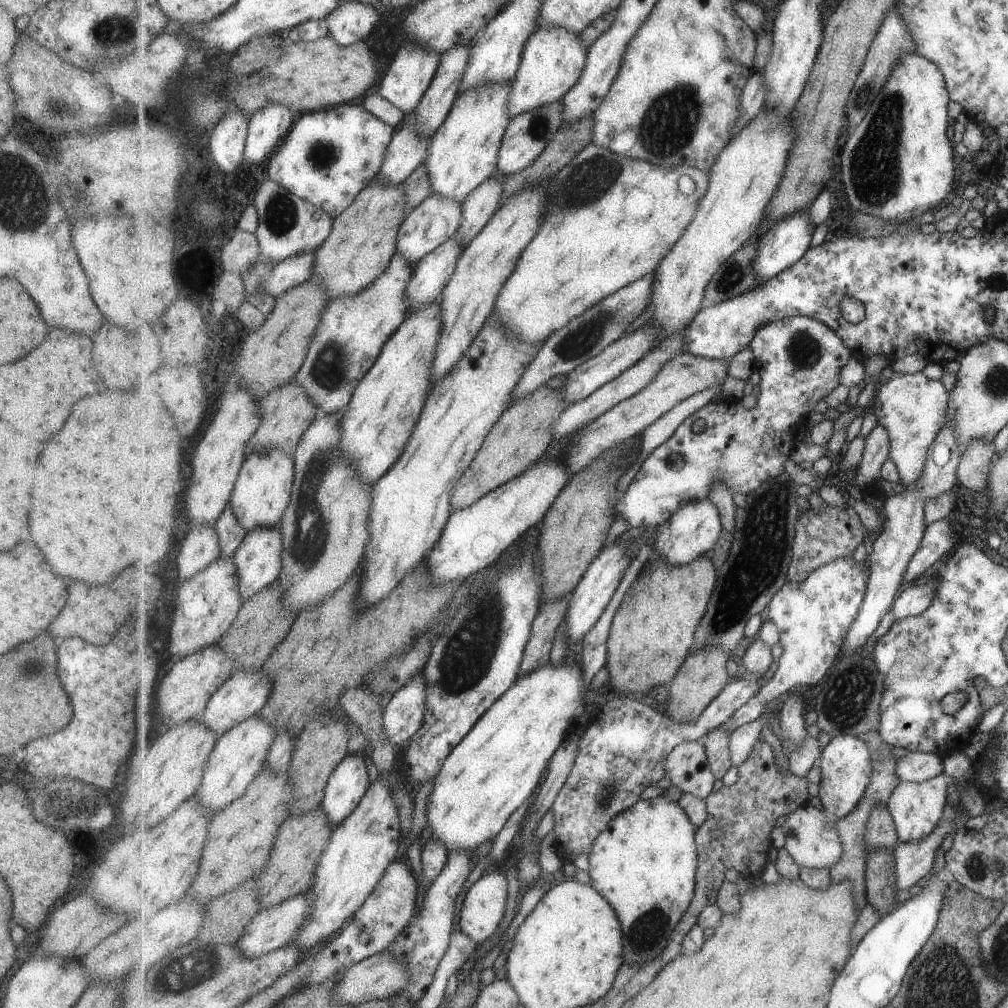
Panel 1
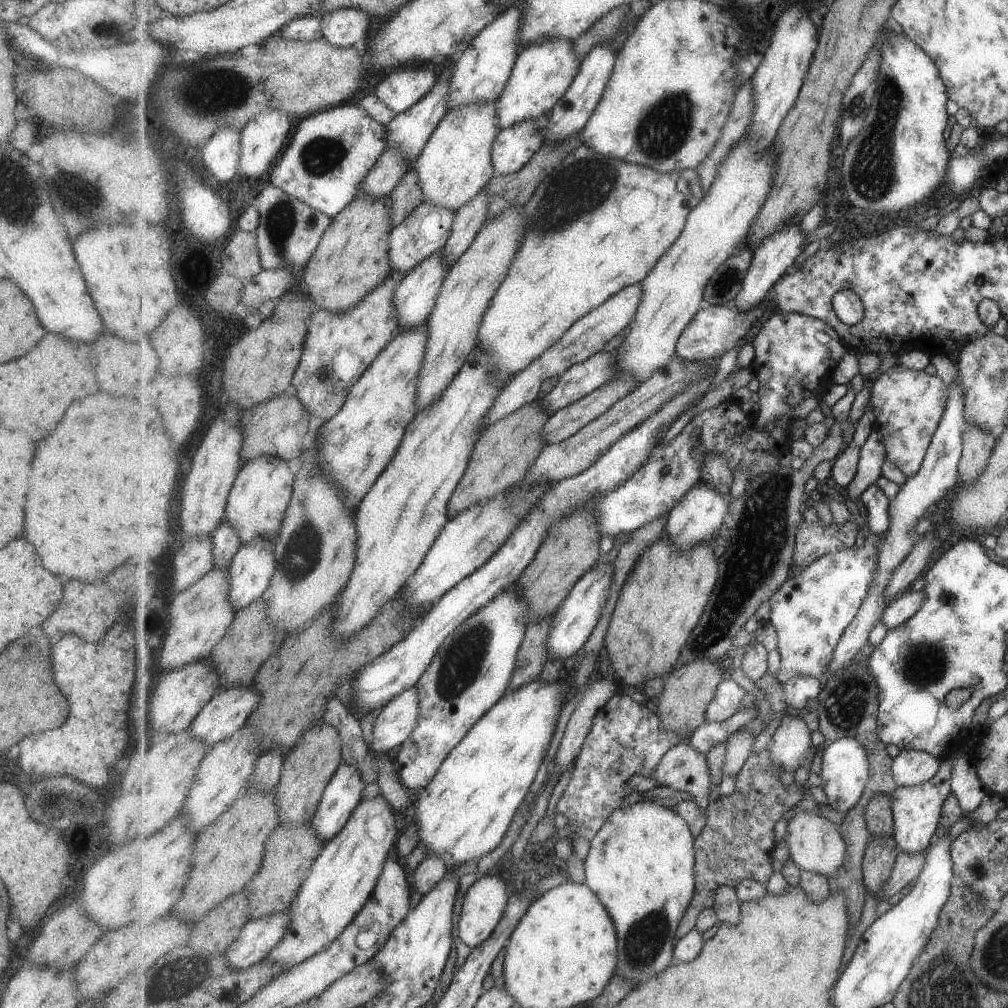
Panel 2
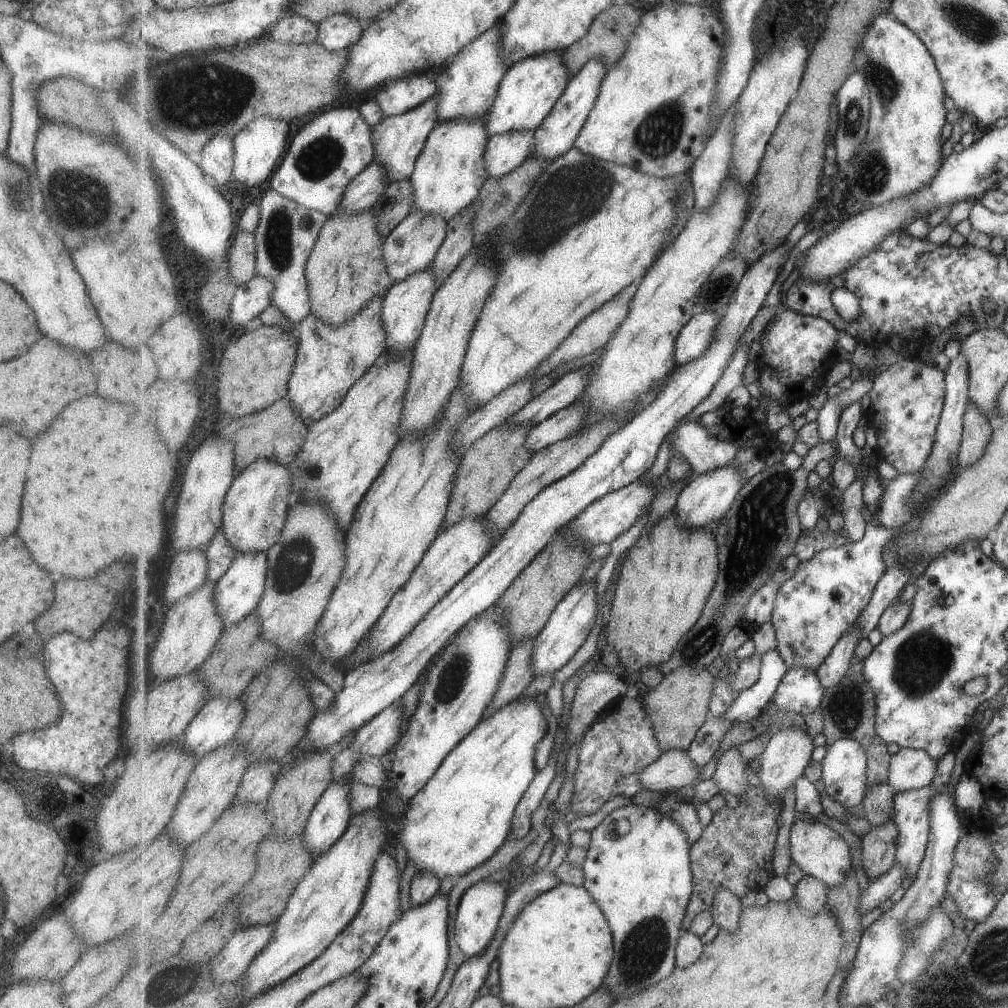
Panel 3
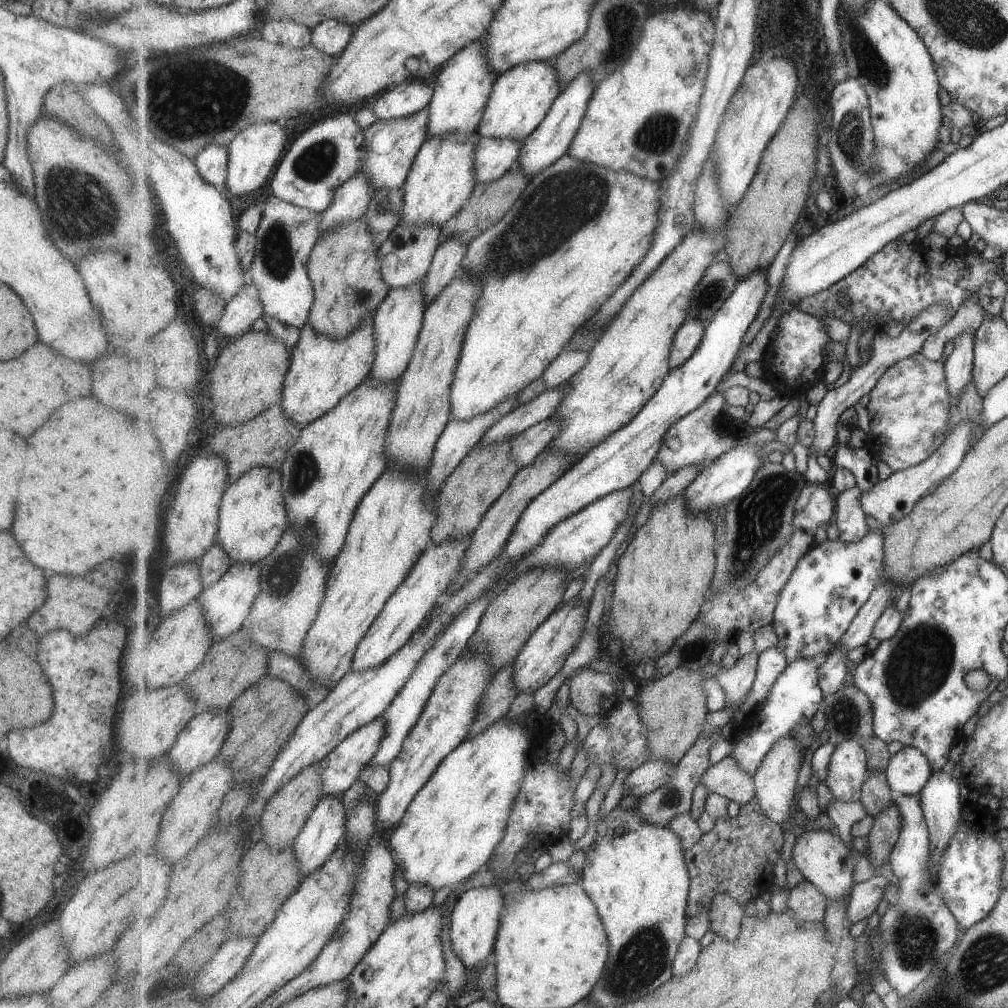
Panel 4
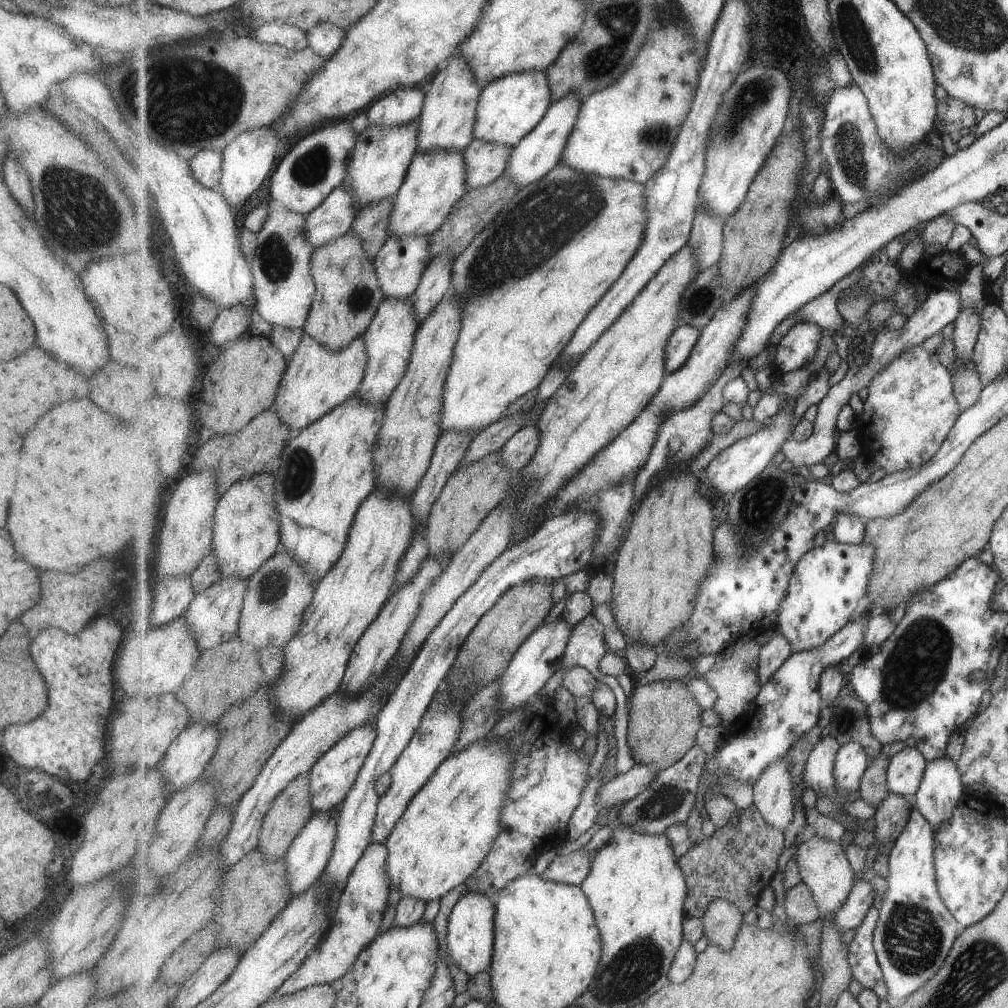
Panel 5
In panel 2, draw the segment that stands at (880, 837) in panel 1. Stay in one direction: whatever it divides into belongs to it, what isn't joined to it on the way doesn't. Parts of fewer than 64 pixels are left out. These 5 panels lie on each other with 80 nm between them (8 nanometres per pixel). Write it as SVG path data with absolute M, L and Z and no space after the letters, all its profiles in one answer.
M873 795L866 810L866 821L872 835L887 837L896 832L891 795Z

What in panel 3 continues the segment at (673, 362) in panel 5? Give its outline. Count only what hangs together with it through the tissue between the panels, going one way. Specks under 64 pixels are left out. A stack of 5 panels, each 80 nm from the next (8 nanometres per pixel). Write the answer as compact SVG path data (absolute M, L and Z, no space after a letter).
M701 312L696 314L684 330L681 330L680 337L676 339L676 364L685 365L705 354L709 350L715 330L721 324L720 312Z

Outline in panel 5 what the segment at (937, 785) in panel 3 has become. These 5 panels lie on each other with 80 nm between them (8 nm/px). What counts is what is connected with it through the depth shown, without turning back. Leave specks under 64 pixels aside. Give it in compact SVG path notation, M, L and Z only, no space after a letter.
M915 808L907 828L889 854L888 887L879 908L880 921L873 936L873 946L893 1004L917 993L939 972L953 940L961 932L960 924L941 899L936 878L935 839L935 831L929 820Z

